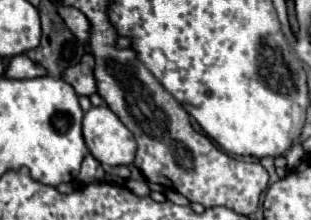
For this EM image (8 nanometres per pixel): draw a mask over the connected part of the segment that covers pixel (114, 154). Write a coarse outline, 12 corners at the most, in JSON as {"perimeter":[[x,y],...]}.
{"perimeter":[[107,106],[85,112],[83,138],[105,166],[129,166],[133,134]]}

